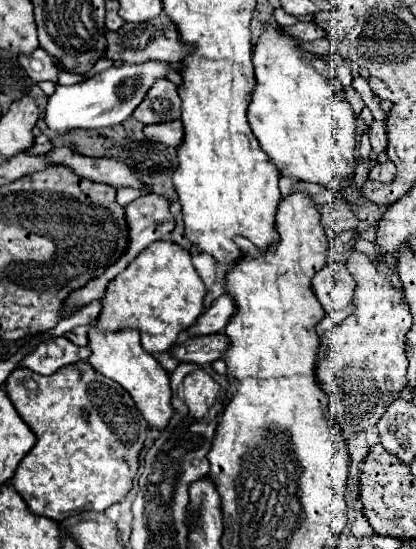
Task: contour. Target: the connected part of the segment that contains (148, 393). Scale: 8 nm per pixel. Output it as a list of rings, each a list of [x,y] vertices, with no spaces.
[[[99,316],[91,322],[91,328],[89,328],[89,348],[93,352],[89,358],[89,364],[93,366],[95,372],[115,380],[133,396],[137,408],[141,410],[151,430],[165,430],[171,418],[177,414],[177,410],[171,406],[173,394],[171,394],[171,384],[169,384],[169,372],[155,360],[153,354],[143,350],[137,328],[101,332],[97,322],[99,322]]]

